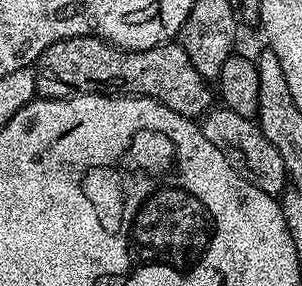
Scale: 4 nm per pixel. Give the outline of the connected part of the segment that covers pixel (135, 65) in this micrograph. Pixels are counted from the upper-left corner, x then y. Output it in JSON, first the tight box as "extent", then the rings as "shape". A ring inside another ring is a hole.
{"extent":[35,35,215,121],"shape":[[[94,35],[55,41],[55,45],[37,58],[35,85],[37,95],[43,99],[74,99],[76,95],[154,99],[167,105],[167,109],[194,121],[200,120],[215,103],[215,91],[210,80],[204,79],[199,69],[191,65],[191,57],[187,57],[177,41],[160,43],[142,51],[127,51]]]}

